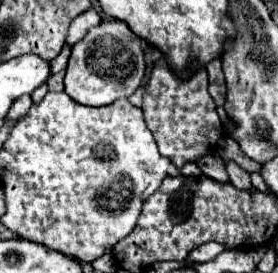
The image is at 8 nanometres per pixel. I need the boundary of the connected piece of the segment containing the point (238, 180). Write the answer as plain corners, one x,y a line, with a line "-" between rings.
227,159
227,161
225,161
225,169
227,169
227,175
229,175
231,185
235,185
237,189
251,189
249,173
247,173
245,169
241,169
235,161

